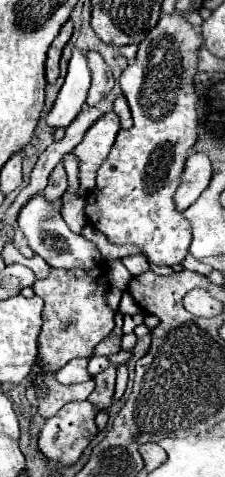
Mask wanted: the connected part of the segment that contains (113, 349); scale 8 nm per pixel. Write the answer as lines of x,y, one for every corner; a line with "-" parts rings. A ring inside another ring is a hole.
122,314
114,316
114,330
110,332
110,336
106,340
102,340
102,344
98,344
94,348
94,356
110,356
120,352
120,344
122,344

